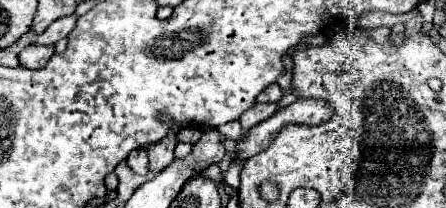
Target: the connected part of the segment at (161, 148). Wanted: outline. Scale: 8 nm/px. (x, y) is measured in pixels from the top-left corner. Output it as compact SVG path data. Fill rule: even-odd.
M172 128L170 134L166 138L162 138L158 144L148 148L148 156L150 156L150 170L154 174L162 172L166 166L170 166L170 162L174 160L174 146L176 146L176 132L180 128Z

